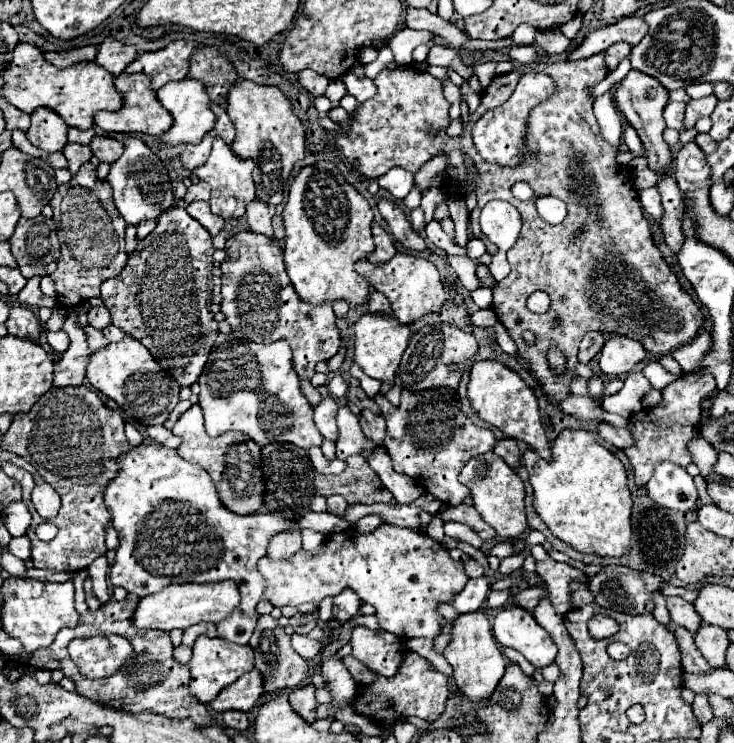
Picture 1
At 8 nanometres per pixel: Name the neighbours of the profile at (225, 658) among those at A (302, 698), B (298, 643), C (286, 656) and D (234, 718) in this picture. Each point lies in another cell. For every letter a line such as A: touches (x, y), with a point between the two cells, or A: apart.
A: apart
B: apart
C: touches (253, 655)
D: apart

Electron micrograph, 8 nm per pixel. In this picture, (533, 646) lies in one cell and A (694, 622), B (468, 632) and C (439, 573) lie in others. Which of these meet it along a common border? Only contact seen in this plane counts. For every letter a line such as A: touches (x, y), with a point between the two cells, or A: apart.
A: apart
B: touches (494, 635)
C: apart

